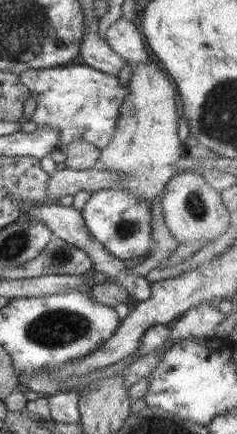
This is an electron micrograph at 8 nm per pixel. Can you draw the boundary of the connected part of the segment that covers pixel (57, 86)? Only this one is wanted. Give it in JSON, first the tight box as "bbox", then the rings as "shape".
{"bbox":[18,63,130,150],"shape":[[[70,63],[48,69],[28,69],[18,74],[18,78],[36,99],[37,106],[31,115],[31,121],[37,127],[57,129],[59,147],[81,139],[99,150],[106,147],[116,129],[119,107],[124,96],[130,92],[128,87],[120,85],[118,77],[84,64]]]}

